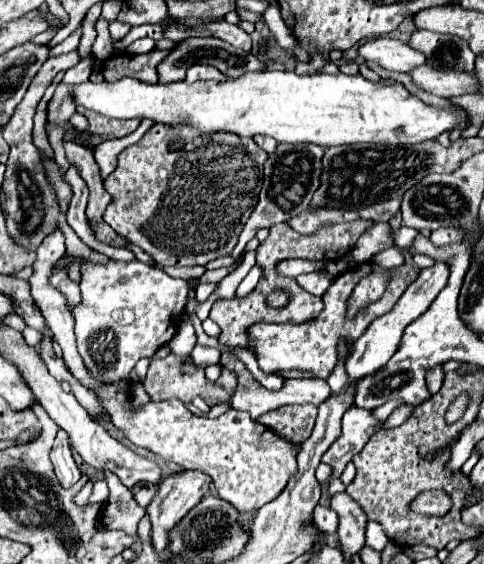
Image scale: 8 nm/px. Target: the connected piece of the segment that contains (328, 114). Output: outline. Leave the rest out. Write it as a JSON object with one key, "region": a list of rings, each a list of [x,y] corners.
{"region":[[[248,71],[236,79],[226,81],[172,81],[172,83],[144,83],[132,77],[124,77],[120,81],[102,81],[92,83],[84,81],[72,85],[72,101],[76,107],[90,109],[110,119],[150,119],[168,127],[188,125],[200,133],[234,133],[240,137],[256,137],[266,135],[274,137],[278,143],[314,143],[322,149],[336,145],[354,145],[354,143],[386,143],[386,145],[414,145],[428,139],[436,139],[446,129],[458,127],[458,113],[444,111],[432,105],[426,105],[406,87],[390,87],[386,83],[366,81],[358,75],[296,75],[294,71]]]}

